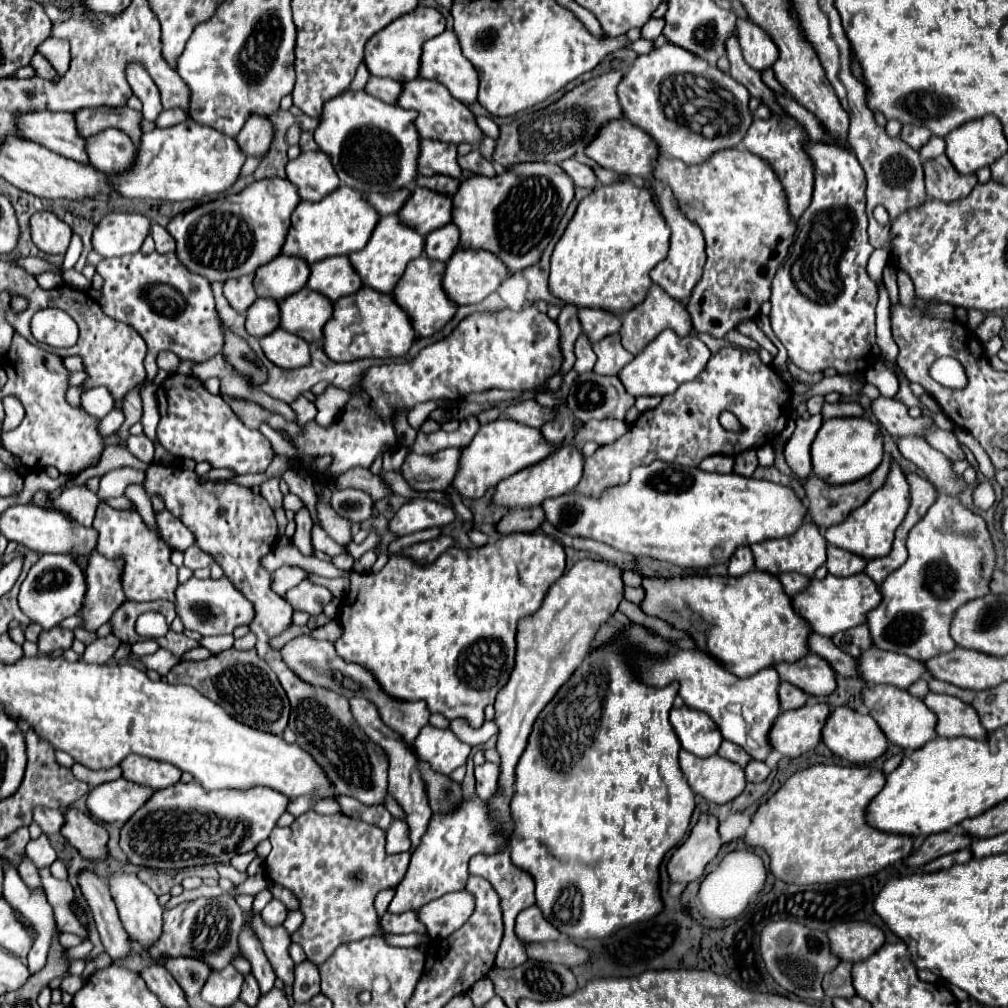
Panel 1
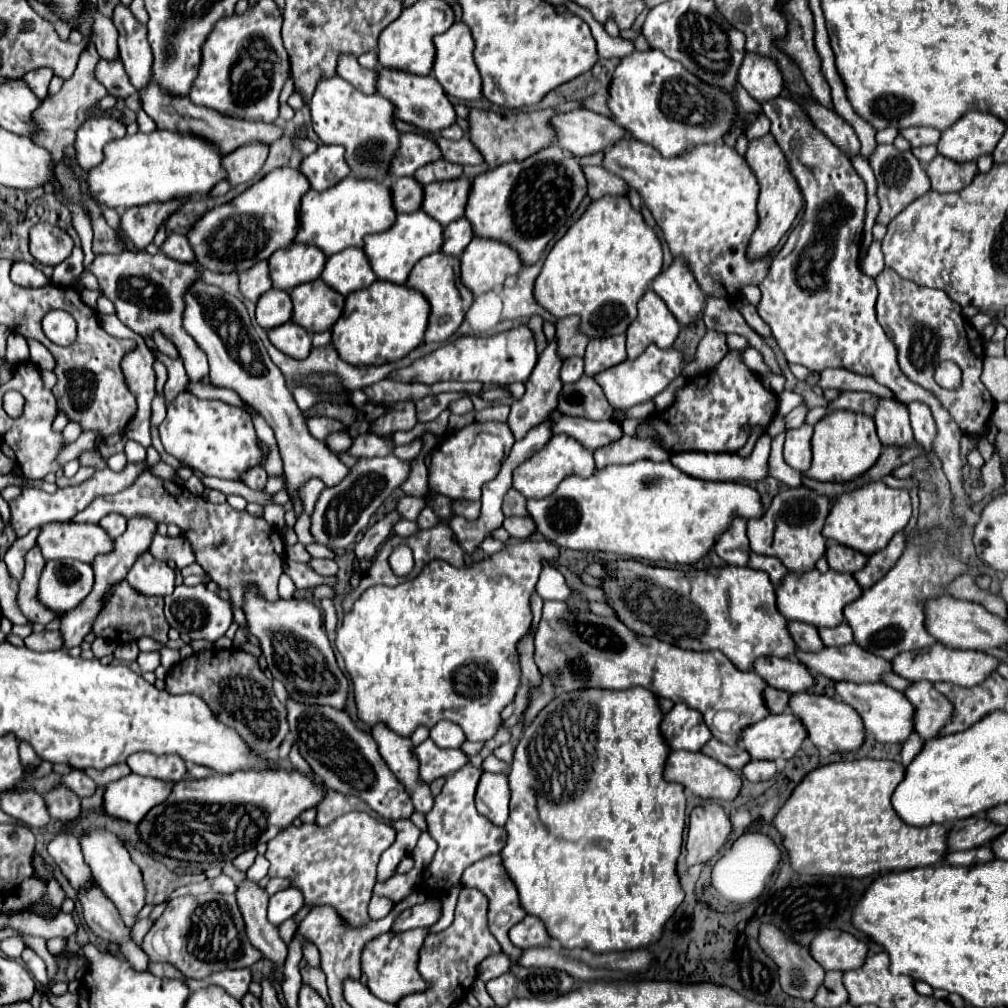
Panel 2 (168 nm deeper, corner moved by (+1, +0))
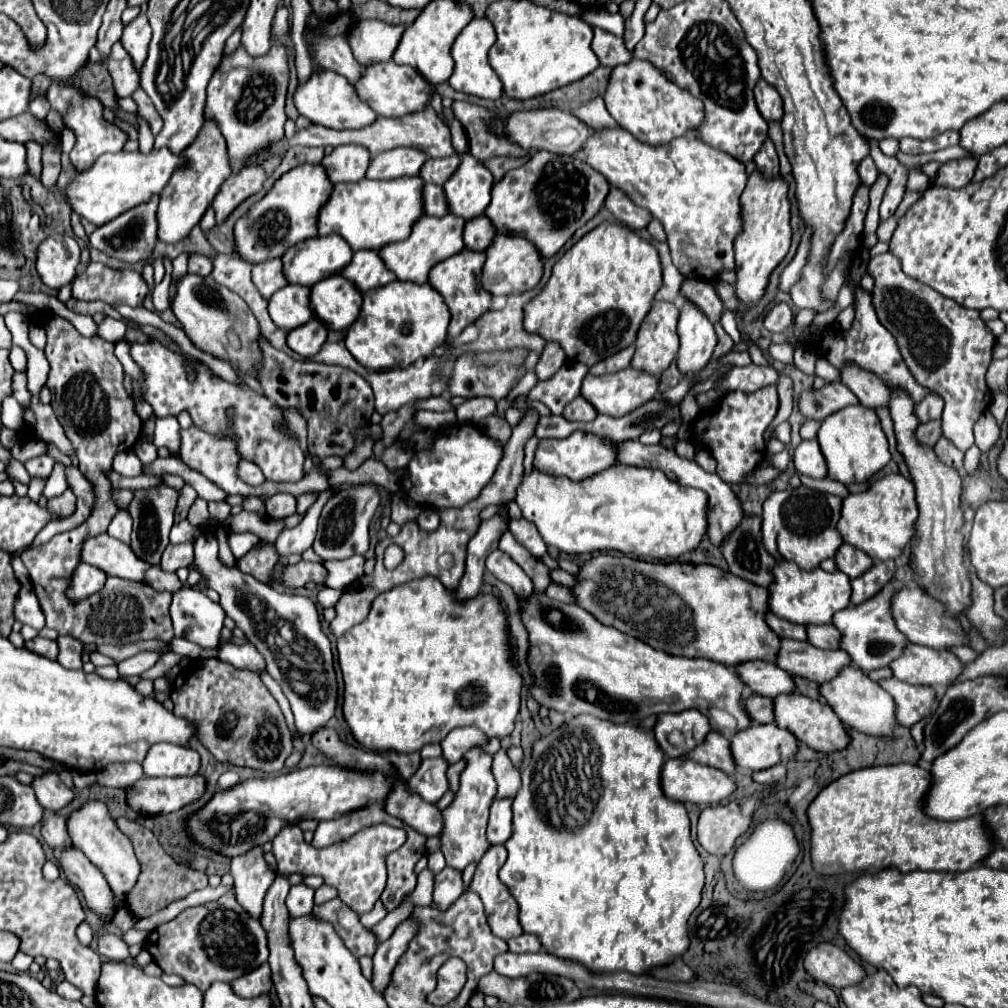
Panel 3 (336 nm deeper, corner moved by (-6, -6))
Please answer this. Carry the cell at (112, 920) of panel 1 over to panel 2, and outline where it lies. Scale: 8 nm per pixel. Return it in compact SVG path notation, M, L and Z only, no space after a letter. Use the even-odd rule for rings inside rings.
M70 831L58 833L48 845L48 853L62 869L62 873L68 877L76 893L86 891L86 887L94 885L94 875L90 875L90 867L84 861L80 841Z

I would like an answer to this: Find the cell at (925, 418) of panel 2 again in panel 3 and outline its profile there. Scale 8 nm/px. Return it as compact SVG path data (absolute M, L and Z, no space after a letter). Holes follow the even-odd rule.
M927 393L915 407L917 417L921 419L921 423L927 423L931 419L939 419L943 413L943 399L939 393Z

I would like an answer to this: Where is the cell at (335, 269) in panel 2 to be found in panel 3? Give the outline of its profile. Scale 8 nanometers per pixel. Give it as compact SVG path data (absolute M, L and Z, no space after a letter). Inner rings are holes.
M355 251L351 263L341 271L345 279L355 283L361 291L383 287L395 281L395 273L385 267L377 251Z

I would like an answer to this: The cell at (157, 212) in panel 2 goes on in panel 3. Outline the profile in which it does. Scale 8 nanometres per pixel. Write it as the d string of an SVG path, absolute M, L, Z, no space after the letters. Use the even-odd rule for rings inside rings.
M215 121L203 123L197 139L181 153L181 157L185 157L189 165L173 173L169 185L165 185L165 189L161 191L161 201L157 211L159 241L165 241L165 243L177 243L191 233L191 229L201 221L203 213L215 199L221 183L231 175L225 137L221 137L221 131L217 129Z

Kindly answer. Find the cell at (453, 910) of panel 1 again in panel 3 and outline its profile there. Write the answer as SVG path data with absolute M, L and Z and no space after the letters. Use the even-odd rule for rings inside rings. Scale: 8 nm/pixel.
M405 919L395 929L395 933L385 943L381 943L377 947L377 951L373 955L373 979L371 979L373 989L377 989L379 993L385 991L385 987L391 981L391 973L393 973L399 957L405 953L407 945L415 933L417 933L417 921Z

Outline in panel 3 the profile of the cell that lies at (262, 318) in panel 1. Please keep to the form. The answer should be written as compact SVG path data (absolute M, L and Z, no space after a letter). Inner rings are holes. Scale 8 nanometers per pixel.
M285 285L269 299L269 315L277 327L291 331L313 319L309 309L309 287L305 285Z

